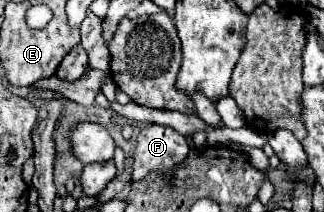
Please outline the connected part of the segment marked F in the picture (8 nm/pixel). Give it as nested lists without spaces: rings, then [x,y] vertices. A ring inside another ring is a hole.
[[[147,124],[137,136],[133,180],[145,178],[151,170],[171,172],[175,164],[187,158],[187,152],[189,146],[177,130],[161,124]]]

